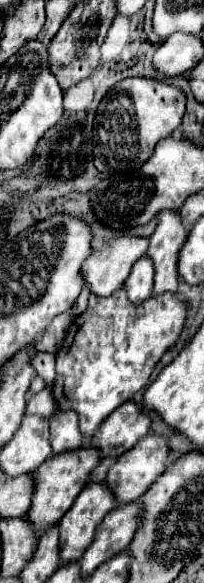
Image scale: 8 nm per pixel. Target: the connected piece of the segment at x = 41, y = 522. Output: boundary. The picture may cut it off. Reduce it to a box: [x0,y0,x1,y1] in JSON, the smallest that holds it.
[28,445,100,533]

